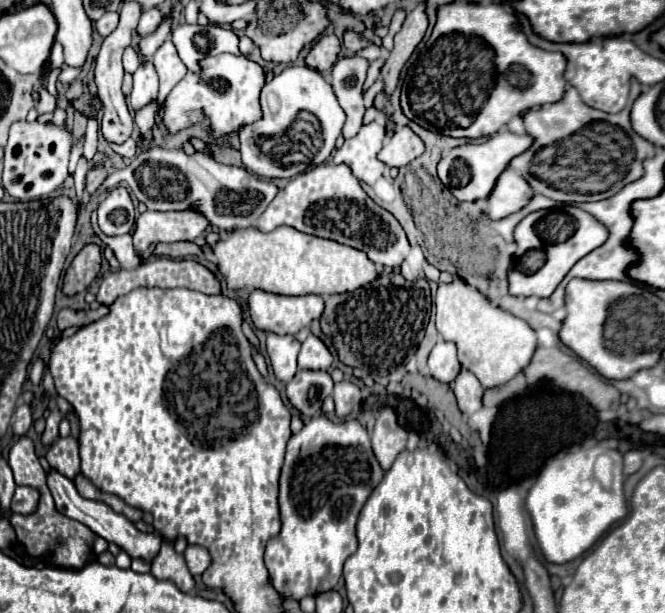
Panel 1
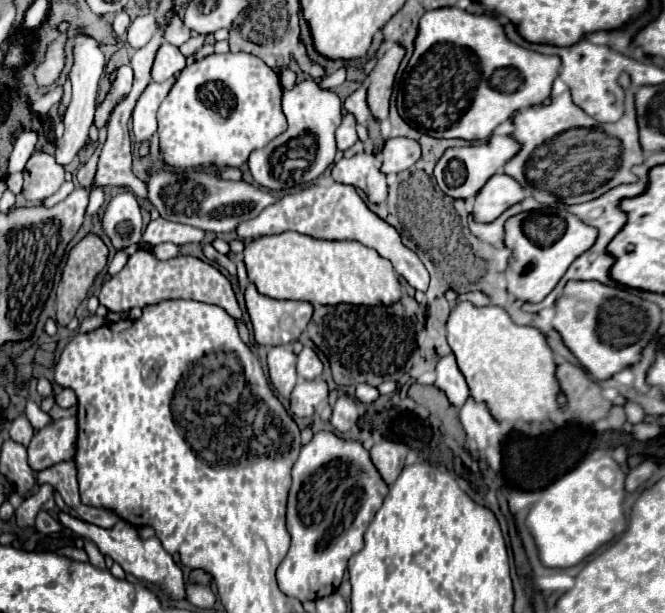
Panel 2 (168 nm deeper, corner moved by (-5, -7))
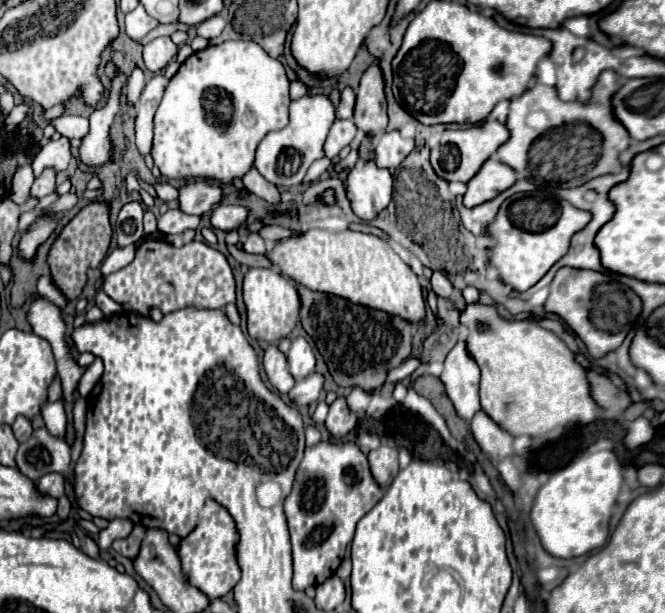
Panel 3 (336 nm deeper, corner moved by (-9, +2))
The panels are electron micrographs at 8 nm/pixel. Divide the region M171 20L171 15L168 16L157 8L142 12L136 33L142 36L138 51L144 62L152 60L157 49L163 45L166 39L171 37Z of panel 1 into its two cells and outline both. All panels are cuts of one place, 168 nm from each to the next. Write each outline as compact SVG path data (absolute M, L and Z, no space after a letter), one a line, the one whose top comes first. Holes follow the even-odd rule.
M151 8L145 12L142 12L139 24L136 27L136 33L139 36L150 35L155 32L156 28L159 28L159 24L166 19L166 14L157 8Z
M167 15L166 19L159 24L159 28L156 28L155 32L142 36L140 39L138 51L144 62L152 60L153 54L156 53L157 49L163 45L166 39L171 37L171 20L172 16Z

